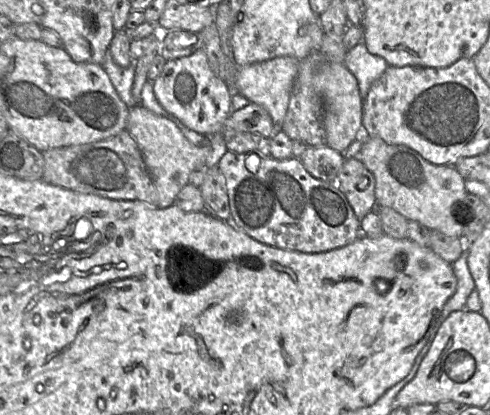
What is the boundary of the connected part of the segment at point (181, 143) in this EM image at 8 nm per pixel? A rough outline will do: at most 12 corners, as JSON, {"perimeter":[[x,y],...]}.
{"perimeter":[[138,104],[126,130],[158,192],[175,203],[189,175],[216,164],[170,119]]}

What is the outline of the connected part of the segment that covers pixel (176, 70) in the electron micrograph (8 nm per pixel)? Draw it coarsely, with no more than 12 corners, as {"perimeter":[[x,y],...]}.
{"perimeter":[[201,47],[166,61],[156,99],[187,128],[222,132],[229,88]]}

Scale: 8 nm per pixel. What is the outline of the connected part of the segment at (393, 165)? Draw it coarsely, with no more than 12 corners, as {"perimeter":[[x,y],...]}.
{"perimeter":[[367,138],[376,207],[461,238],[453,166]]}

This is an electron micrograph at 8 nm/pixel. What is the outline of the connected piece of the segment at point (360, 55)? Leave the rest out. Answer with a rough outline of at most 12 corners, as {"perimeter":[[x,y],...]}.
{"perimeter":[[364,42],[347,52],[344,65],[357,79],[362,100],[389,66]]}

